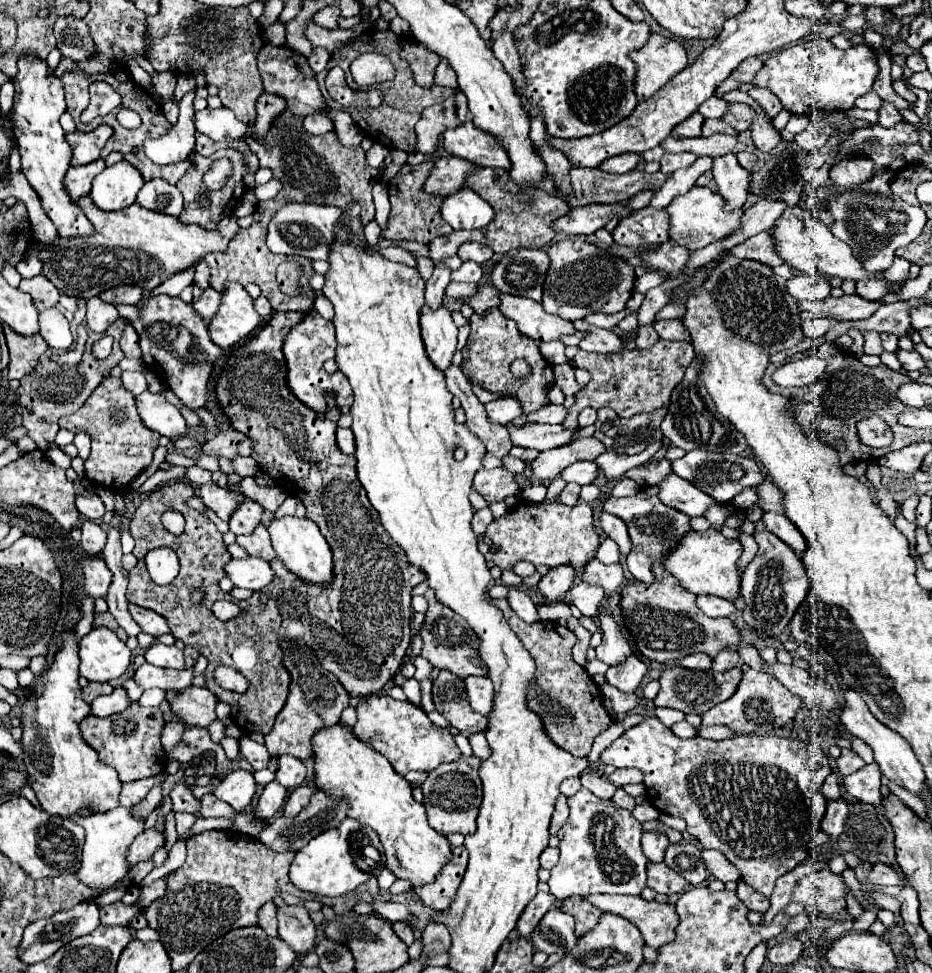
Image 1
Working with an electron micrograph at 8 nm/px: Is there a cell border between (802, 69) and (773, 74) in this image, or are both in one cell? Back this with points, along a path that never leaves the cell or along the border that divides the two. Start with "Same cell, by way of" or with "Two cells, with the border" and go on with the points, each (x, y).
Same cell, by way of (787, 73)

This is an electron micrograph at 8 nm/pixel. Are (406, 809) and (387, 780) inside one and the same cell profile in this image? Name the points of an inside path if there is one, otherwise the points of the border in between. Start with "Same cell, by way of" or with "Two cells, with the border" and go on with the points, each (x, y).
Same cell, by way of (394, 795)

